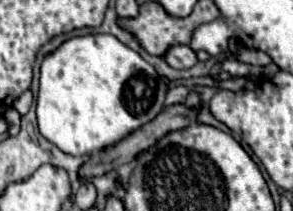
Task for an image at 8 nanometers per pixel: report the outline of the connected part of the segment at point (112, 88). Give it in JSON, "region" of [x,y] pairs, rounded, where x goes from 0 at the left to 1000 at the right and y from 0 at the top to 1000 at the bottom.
{"region":[[[365,156],[242,175],[140,299],[126,450],[133,621],[215,725],[317,725],[509,583],[556,517],[563,441],[570,403],[529,327],[399,175]]]}

